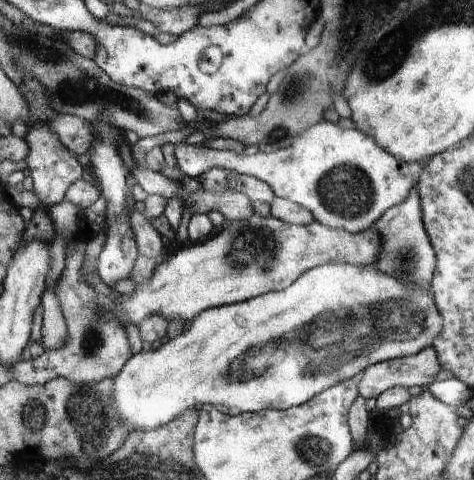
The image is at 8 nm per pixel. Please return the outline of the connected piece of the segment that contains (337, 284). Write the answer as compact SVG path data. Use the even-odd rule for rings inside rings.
M332 262L309 269L292 286L286 287L284 290L268 292L268 294L241 303L209 308L192 320L185 331L174 340L168 339L168 342L163 342L162 346L156 350L145 347L138 354L132 355L129 362L122 368L122 372L112 380L112 396L116 402L116 416L118 418L122 416L122 422L126 424L126 428L138 431L165 426L172 419L176 419L178 415L182 415L182 412L188 408L199 408L204 405L220 404L222 406L224 404L228 408L240 408L242 412L252 413L267 409L286 410L300 406L328 388L337 386L344 380L352 379L358 375L358 372L365 371L373 364L398 357L418 355L425 348L432 347L434 340L437 340L442 332L444 321L429 290L429 288L422 288L418 284L402 284L400 280L378 272L373 266L362 268L362 266Z

